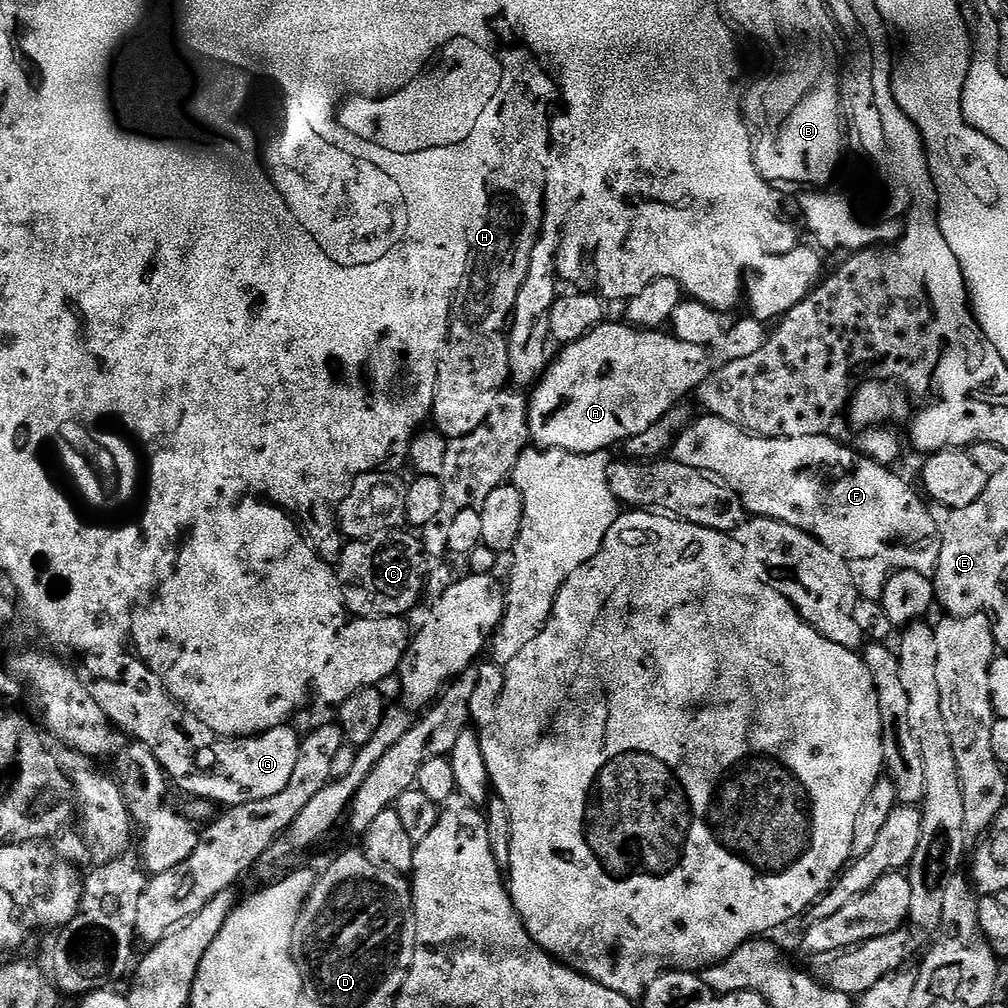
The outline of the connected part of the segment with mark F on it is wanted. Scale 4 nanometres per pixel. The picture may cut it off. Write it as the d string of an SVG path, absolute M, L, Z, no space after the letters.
M704 414L701 417L701 420L700 417L693 419L676 437L670 449L671 459L730 485L744 503L745 513L781 520L798 530L809 532L814 539L822 542L822 546L834 550L834 554L849 562L879 557L885 550L901 542L916 546L931 541L928 539L937 535L938 520L936 524L931 510L924 505L925 497L919 491L916 493L898 473L892 472L896 470L874 462L855 447L847 448L832 436L771 440L744 432L717 416Z

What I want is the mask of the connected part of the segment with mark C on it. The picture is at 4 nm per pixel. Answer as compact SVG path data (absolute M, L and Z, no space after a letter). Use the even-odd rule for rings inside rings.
M397 530L379 538L345 543L340 552L336 577L340 579L345 609L353 617L403 617L408 614L404 612L410 611L419 602L430 560L424 554L423 539L411 534L416 535L408 530Z

